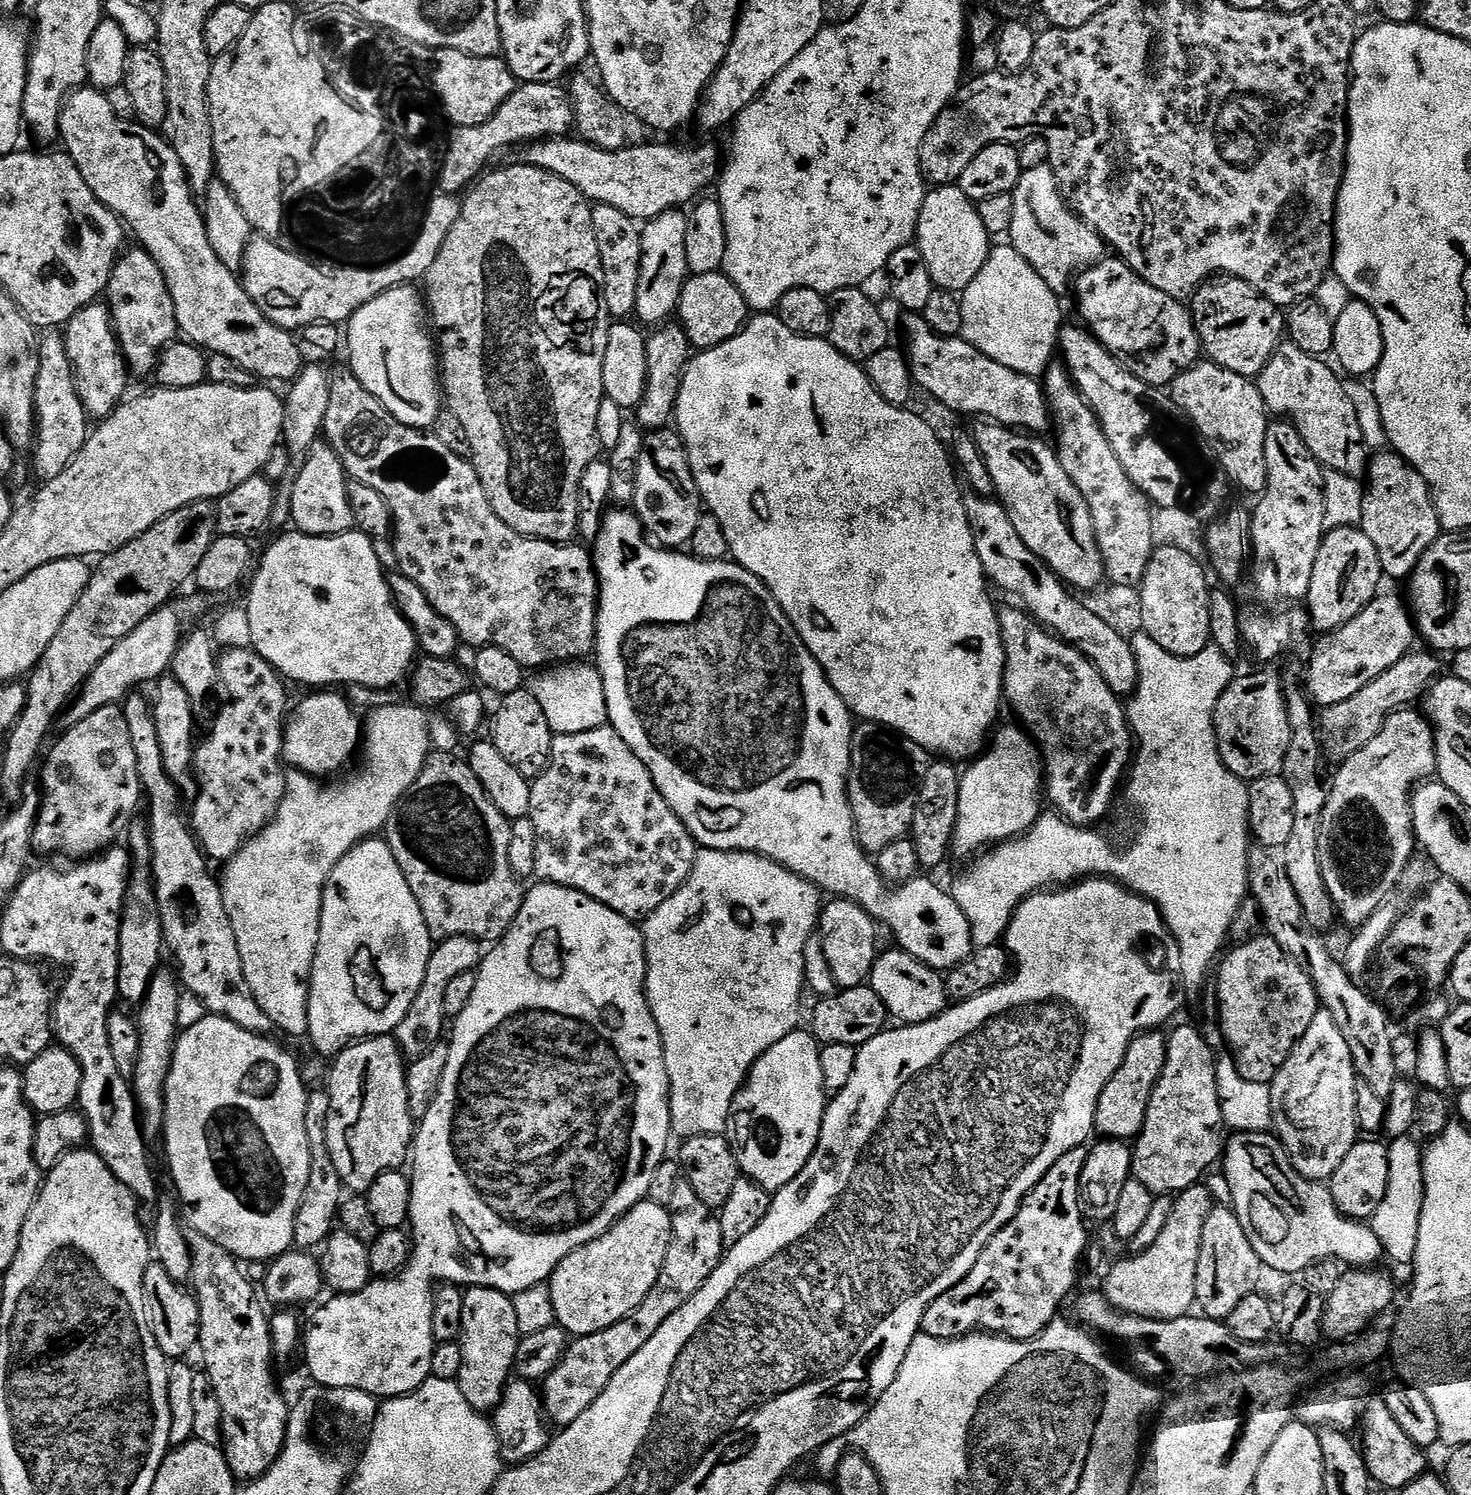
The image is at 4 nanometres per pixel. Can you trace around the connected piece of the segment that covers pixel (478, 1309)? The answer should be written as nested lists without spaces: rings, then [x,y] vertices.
[[[472,1286],[464,1292],[462,1324],[458,1343],[461,1348],[461,1370],[458,1383],[462,1398],[481,1414],[488,1414],[499,1404],[504,1387],[516,1367],[516,1351],[521,1335],[518,1314],[514,1314],[512,1296],[497,1288]]]

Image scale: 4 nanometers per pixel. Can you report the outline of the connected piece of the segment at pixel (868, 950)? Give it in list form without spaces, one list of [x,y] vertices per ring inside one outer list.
[[[832,898],[823,905],[818,921],[818,935],[826,958],[830,962],[830,970],[834,973],[834,982],[837,989],[861,987],[871,977],[872,964],[876,961],[878,947],[876,948],[876,928],[877,921],[872,919],[866,909],[860,904],[855,904],[853,900],[847,898]]]

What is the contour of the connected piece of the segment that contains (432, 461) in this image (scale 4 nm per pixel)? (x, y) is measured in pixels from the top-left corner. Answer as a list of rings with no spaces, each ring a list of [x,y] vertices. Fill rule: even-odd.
[[[345,374],[345,376],[335,377],[332,380],[332,389],[330,390],[330,406],[326,406],[326,418],[324,419],[324,430],[322,433],[323,439],[332,445],[332,448],[338,454],[338,458],[344,463],[344,470],[348,473],[353,481],[364,483],[366,486],[372,486],[378,494],[382,494],[382,498],[386,498],[386,506],[390,506],[392,518],[394,521],[394,543],[396,548],[396,563],[399,571],[414,582],[418,582],[418,586],[422,586],[422,594],[426,594],[426,598],[430,598],[430,606],[434,606],[434,610],[438,610],[438,614],[442,614],[444,618],[450,621],[454,626],[454,630],[458,630],[461,641],[465,645],[471,645],[475,649],[482,648],[486,644],[494,644],[506,650],[506,654],[510,654],[510,658],[518,658],[520,665],[525,670],[540,670],[545,666],[555,666],[561,662],[580,662],[585,658],[593,655],[596,646],[596,613],[598,611],[598,597],[600,595],[600,586],[596,574],[596,566],[594,556],[591,551],[588,552],[584,548],[579,548],[576,542],[566,544],[552,544],[549,540],[535,540],[533,536],[523,536],[518,534],[506,522],[502,522],[502,518],[498,518],[498,514],[494,514],[494,506],[490,506],[490,502],[486,498],[486,490],[482,490],[482,482],[478,478],[478,474],[474,470],[471,459],[454,454],[454,450],[450,450],[450,446],[446,446],[446,442],[442,442],[442,438],[436,436],[435,431],[425,430],[423,428],[411,428],[402,422],[398,422],[398,418],[394,418],[394,414],[390,414],[390,410],[386,410],[386,406],[382,406],[382,402],[378,398],[374,398],[374,394],[370,394],[370,390],[366,390],[366,386],[362,386],[362,382],[358,382],[355,376]]]

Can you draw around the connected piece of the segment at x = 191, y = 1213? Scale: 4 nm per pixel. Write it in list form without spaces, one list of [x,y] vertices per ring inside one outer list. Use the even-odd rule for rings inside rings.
[[[205,1015],[204,1019],[199,1020],[194,1026],[185,1028],[179,1033],[164,1091],[162,1141],[164,1140],[164,1148],[168,1151],[168,1168],[172,1171],[172,1180],[176,1183],[177,1194],[180,1195],[179,1203],[182,1205],[183,1219],[190,1228],[192,1223],[193,1233],[218,1242],[218,1246],[222,1246],[244,1262],[247,1260],[271,1262],[293,1247],[294,1218],[298,1214],[298,1206],[302,1202],[306,1182],[310,1182],[312,1169],[312,1147],[306,1134],[306,1102],[310,1098],[310,1092],[304,1089],[306,1081],[302,1075],[301,1065],[299,1063],[296,1065],[295,1058],[282,1045],[268,1039],[272,1038],[246,1030],[230,1022],[225,1016]]]

